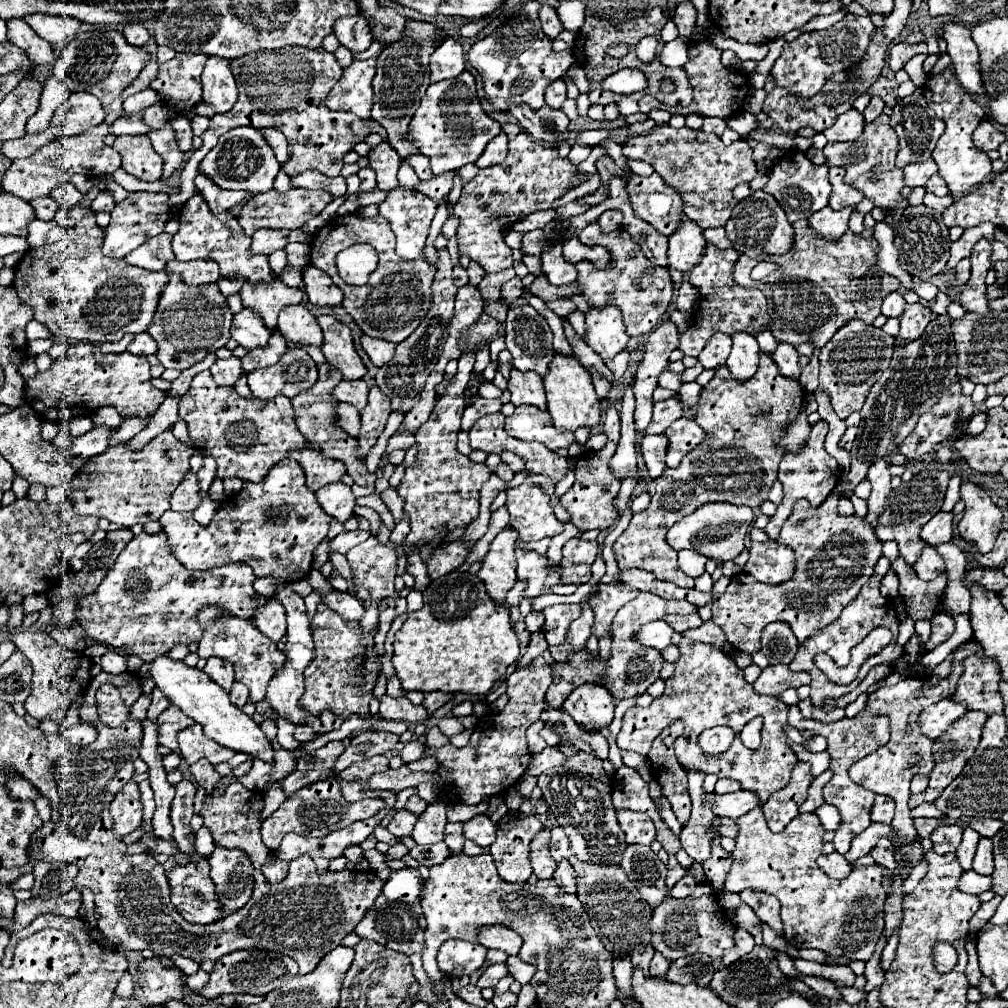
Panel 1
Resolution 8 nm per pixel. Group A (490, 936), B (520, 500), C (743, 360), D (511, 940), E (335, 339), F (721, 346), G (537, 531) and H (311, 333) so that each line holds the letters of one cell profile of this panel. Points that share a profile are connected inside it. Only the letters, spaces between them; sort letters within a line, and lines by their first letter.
A D
B G
C
E
F
H

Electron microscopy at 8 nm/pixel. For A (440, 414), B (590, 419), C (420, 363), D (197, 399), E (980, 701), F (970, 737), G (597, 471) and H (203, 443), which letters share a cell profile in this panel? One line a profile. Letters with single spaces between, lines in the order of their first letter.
A
B
C
D H
E
F
G

